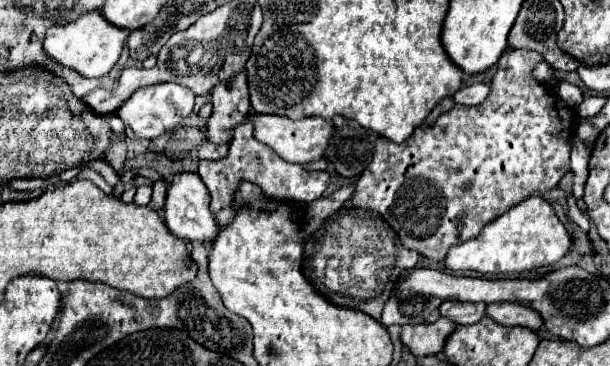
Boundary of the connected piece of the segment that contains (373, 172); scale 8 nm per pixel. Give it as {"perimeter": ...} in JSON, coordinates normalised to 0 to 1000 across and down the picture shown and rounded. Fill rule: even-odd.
{"perimeter":[[[831,134],[815,172],[805,249],[792,281],[779,292],[746,287],[726,309],[710,347],[684,347],[677,374],[657,396],[621,374],[608,451],[602,451],[589,484],[582,533],[566,560],[618,577],[651,631],[667,680],[700,708],[726,713],[743,669],[785,642],[802,604],[825,587],[841,560],[913,511],[920,484],[933,467],[933,413],[936,374],[946,352],[946,309],[916,270],[913,249],[893,238],[870,205],[887,167],[890,150],[880,139]]]}

